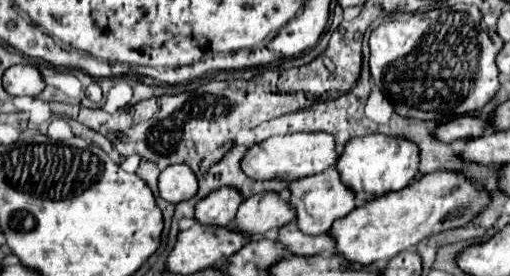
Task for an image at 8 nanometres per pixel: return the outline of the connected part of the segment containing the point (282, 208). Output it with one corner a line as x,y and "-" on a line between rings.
269,190
247,198
235,216
235,230
241,230
247,236
259,236
269,228
281,228
287,222
295,220
291,204
281,198
279,192

